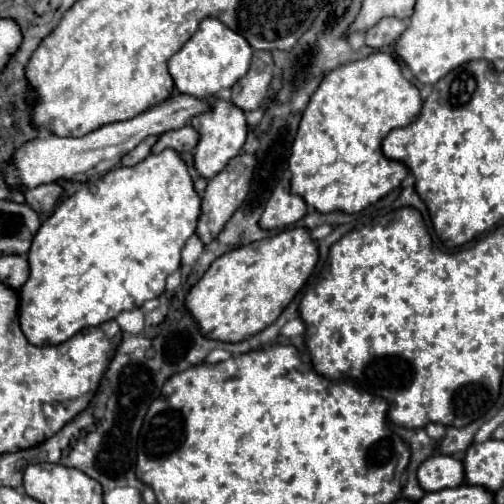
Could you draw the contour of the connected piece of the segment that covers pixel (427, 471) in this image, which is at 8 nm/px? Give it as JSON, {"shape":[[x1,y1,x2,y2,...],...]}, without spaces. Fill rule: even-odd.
{"shape":[[435,455,419,465,417,477,425,491,457,487,465,481,465,467,453,455]]}

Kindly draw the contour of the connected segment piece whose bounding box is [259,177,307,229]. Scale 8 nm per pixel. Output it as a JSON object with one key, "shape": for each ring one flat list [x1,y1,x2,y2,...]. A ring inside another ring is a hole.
{"shape":[[285,177,273,189,273,195,267,201,267,207,261,215,259,225,263,229,283,229,295,221,299,221,307,213,307,205,299,195,289,191,291,181]]}

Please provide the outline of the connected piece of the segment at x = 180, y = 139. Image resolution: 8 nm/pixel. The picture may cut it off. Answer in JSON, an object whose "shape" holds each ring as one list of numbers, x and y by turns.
{"shape":[[183,125,181,129,173,129,173,131,167,131,159,137,159,141,155,143,153,147,153,153,161,153,163,149,171,147,179,153,183,151,193,151,199,143,199,133,191,127,191,125]]}

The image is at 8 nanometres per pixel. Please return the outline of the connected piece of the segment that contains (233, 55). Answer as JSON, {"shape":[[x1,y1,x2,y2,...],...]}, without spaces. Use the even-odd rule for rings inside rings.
{"shape":[[207,17,201,21,197,33,169,59,169,73,181,93,207,99,223,89,231,89,247,73,251,55,253,49,245,37,231,31,219,19]]}

